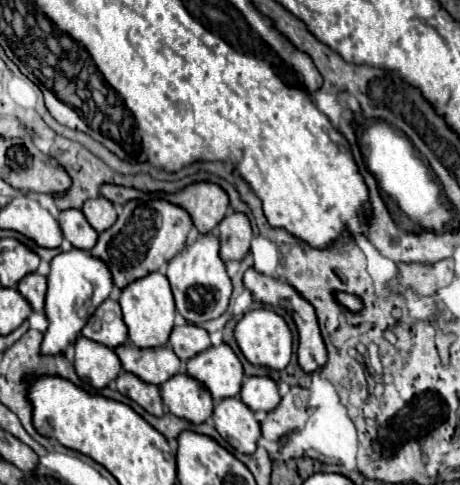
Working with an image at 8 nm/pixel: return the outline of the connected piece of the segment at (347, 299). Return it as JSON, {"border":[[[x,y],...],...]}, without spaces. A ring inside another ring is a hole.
{"border":[[[336,291],[334,299],[336,299],[336,301],[338,301],[338,303],[344,307],[344,309],[348,309],[348,311],[352,311],[352,313],[360,313],[360,311],[364,309],[364,303],[362,303],[362,299],[360,299],[358,295]]]}

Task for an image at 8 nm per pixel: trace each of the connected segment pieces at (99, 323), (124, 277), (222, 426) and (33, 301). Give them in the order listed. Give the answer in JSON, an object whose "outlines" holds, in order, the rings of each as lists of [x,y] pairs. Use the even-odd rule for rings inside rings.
{"outlines":[[[[106,299],[88,319],[86,327],[82,329],[82,335],[110,349],[124,345],[128,341],[128,329],[124,325],[120,305],[114,299]]],[[[152,199],[150,203],[130,201],[122,207],[118,221],[104,233],[90,251],[92,257],[104,261],[112,273],[114,285],[124,289],[136,279],[146,277],[152,271],[160,271],[172,257],[176,257],[186,243],[192,229],[192,219],[182,207],[176,207],[164,199]]],[[[228,397],[214,407],[214,427],[222,439],[240,453],[254,453],[260,439],[260,423],[254,411],[242,403],[240,397]]],[[[32,273],[26,275],[20,283],[18,283],[18,291],[22,293],[22,297],[30,303],[30,307],[34,311],[42,311],[44,309],[44,295],[46,295],[46,277]]]]}

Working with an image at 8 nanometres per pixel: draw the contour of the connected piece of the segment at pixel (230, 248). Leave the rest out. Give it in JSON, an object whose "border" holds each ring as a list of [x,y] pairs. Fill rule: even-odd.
{"border":[[[230,213],[218,227],[222,261],[242,261],[248,255],[252,227],[244,213]]]}

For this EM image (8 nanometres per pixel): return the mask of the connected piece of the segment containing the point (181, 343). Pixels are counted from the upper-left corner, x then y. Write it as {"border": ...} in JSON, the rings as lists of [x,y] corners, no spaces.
{"border":[[[198,325],[174,327],[168,343],[174,349],[174,353],[180,357],[180,361],[188,361],[188,359],[198,355],[200,351],[206,351],[212,345],[208,331],[198,327]]]}

